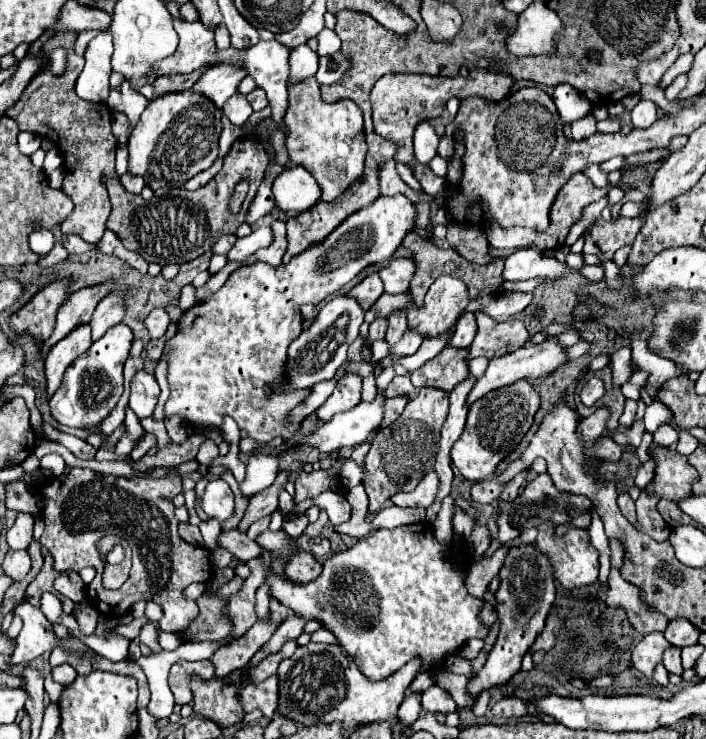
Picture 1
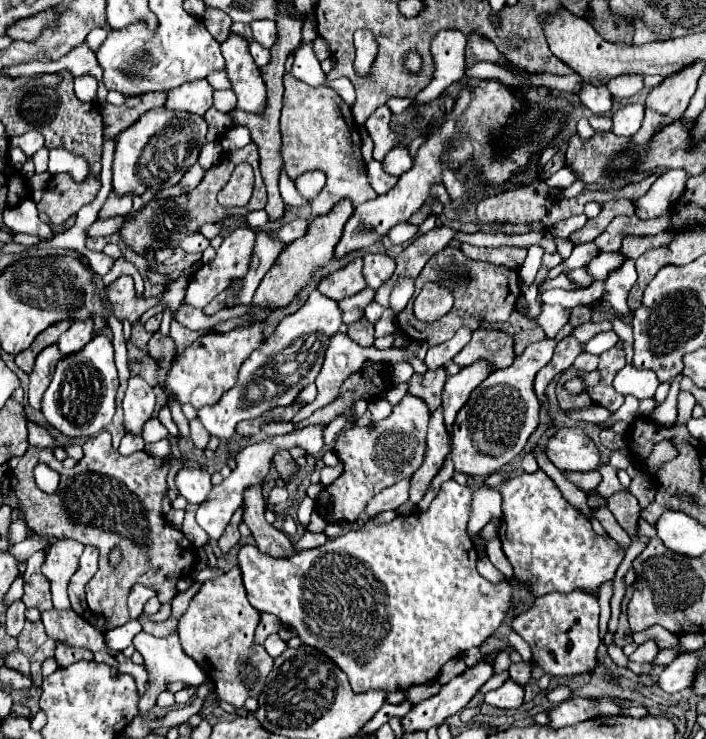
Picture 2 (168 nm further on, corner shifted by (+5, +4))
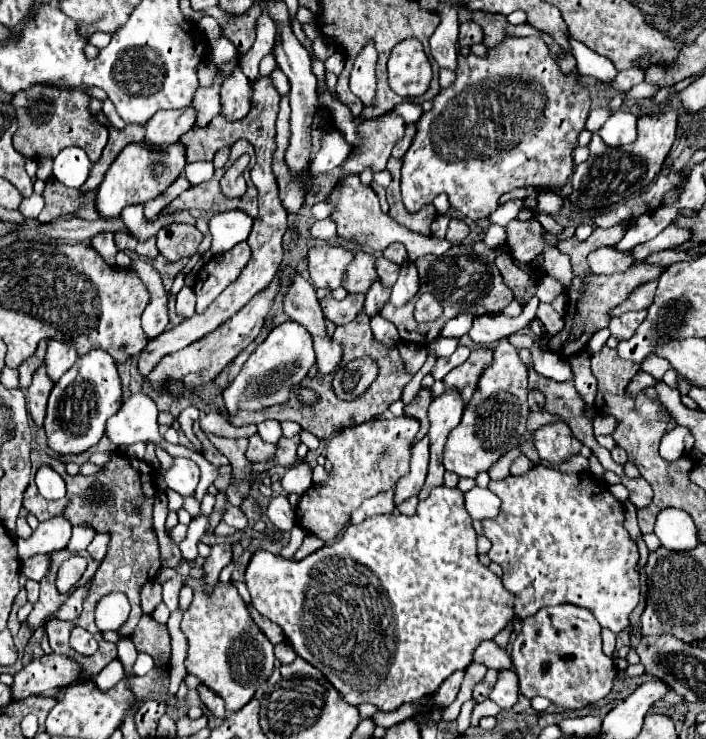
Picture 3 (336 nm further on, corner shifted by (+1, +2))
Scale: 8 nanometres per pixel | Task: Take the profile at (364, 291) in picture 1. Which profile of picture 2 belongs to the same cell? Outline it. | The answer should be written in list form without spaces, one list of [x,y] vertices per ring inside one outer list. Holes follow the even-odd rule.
[[[352,259],[346,267],[322,277],[318,281],[318,291],[330,299],[344,299],[356,295],[366,287],[362,279],[362,259]]]

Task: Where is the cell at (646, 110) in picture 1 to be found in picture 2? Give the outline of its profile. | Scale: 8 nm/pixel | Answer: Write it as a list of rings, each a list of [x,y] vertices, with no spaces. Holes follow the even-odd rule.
[[[634,103],[634,105],[626,105],[618,111],[612,113],[612,129],[610,133],[614,133],[616,137],[632,137],[644,119],[644,107]]]

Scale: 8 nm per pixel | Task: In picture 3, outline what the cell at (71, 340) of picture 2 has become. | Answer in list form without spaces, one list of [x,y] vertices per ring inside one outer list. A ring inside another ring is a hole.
[[[48,341],[48,351],[46,351],[46,367],[48,367],[48,375],[50,379],[56,383],[78,359],[78,351],[74,349],[74,345],[66,345],[64,341]]]

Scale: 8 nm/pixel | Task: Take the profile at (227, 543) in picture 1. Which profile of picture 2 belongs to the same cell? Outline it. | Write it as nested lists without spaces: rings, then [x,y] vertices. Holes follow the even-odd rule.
[[[450,479],[450,481],[442,483],[434,501],[422,513],[418,511],[418,513],[410,513],[410,515],[396,515],[390,523],[382,523],[382,525],[368,519],[358,529],[352,529],[352,531],[348,531],[348,533],[344,533],[336,539],[330,539],[316,549],[300,551],[300,553],[294,553],[292,557],[284,557],[284,559],[264,555],[262,551],[258,551],[256,545],[242,545],[240,551],[238,551],[238,567],[242,571],[242,581],[244,581],[248,601],[252,603],[252,607],[256,611],[272,613],[286,627],[292,627],[296,631],[296,635],[300,637],[302,645],[314,647],[316,651],[320,651],[328,659],[332,659],[336,663],[336,667],[340,667],[348,675],[348,681],[350,681],[350,687],[352,687],[354,693],[366,693],[370,689],[380,689],[380,691],[390,693],[390,691],[402,691],[402,689],[410,689],[414,685],[430,683],[438,677],[438,673],[440,673],[440,669],[446,661],[462,655],[464,651],[468,651],[472,647],[480,647],[500,627],[500,623],[506,619],[508,611],[514,607],[510,581],[504,579],[500,583],[490,583],[476,571],[478,555],[476,555],[474,543],[472,543],[468,529],[466,529],[468,517],[470,517],[470,495],[472,493],[466,485],[458,485],[456,481]]]

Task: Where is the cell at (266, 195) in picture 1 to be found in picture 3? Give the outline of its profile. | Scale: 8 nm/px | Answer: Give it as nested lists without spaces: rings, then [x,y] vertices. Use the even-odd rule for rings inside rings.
[[[236,67],[230,75],[224,77],[220,97],[222,97],[222,115],[226,119],[246,117],[246,113],[250,111],[252,85],[240,67]]]

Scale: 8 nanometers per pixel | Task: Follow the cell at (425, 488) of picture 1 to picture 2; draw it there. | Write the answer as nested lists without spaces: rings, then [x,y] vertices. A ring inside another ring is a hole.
[[[408,481],[402,483],[394,483],[390,487],[386,487],[382,493],[374,495],[374,499],[370,499],[366,503],[366,515],[368,517],[376,517],[382,511],[390,511],[396,509],[398,505],[402,505],[408,499]]]

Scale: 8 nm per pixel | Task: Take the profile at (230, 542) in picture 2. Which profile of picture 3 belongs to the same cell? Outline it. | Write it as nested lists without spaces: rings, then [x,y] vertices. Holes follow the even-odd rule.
[[[228,543],[212,545],[212,553],[208,555],[206,565],[204,565],[208,591],[216,585],[216,581],[218,581],[218,573],[220,573],[222,567],[226,567],[230,561],[232,561],[232,545],[228,545]]]

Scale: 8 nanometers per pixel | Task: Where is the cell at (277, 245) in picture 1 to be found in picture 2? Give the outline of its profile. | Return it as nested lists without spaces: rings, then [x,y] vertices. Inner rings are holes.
[[[236,229],[228,233],[222,245],[216,249],[216,257],[210,263],[204,263],[198,271],[192,273],[186,289],[186,303],[204,309],[220,291],[228,289],[232,281],[242,279],[246,275],[246,265],[250,263],[250,247],[254,247],[254,231],[252,229]]]

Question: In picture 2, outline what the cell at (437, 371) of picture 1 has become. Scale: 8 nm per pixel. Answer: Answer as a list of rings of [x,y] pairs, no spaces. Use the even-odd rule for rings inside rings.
[[[444,367],[438,371],[426,371],[424,375],[412,375],[412,379],[408,381],[410,385],[408,393],[422,399],[428,405],[430,413],[434,413],[440,407],[444,383],[446,383]]]

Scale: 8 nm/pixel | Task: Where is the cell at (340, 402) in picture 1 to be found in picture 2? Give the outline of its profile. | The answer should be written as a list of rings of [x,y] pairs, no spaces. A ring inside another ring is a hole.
[[[342,331],[334,333],[334,335],[330,337],[330,341],[328,341],[328,349],[326,349],[324,365],[322,365],[322,369],[320,369],[320,373],[318,373],[318,377],[316,377],[318,395],[316,395],[316,399],[314,399],[312,403],[308,403],[308,405],[300,407],[300,411],[298,411],[298,413],[292,417],[292,423],[300,423],[302,419],[310,417],[310,415],[312,415],[316,409],[320,409],[320,407],[324,407],[324,405],[332,403],[332,401],[338,397],[340,385],[346,381],[346,377],[348,377],[348,375],[352,375],[354,371],[358,371],[358,367],[362,367],[362,363],[364,363],[366,359],[389,365],[394,365],[399,362],[407,362],[412,357],[419,358],[423,361],[428,349],[429,345],[427,343],[418,343],[416,341],[411,341],[406,349],[397,349],[391,347],[384,350],[378,350],[374,346],[364,349],[364,347],[358,347],[358,343],[354,343],[354,341],[352,341],[352,339],[346,335],[346,333],[342,333]]]

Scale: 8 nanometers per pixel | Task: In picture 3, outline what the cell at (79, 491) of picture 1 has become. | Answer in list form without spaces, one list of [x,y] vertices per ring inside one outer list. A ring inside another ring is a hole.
[[[32,449],[32,475],[36,473],[36,469],[40,465],[52,465],[58,473],[62,473],[64,481],[66,481],[66,497],[60,499],[60,501],[46,501],[34,481],[30,481],[30,485],[26,487],[24,491],[24,509],[26,513],[34,515],[38,521],[46,521],[50,517],[66,517],[72,525],[78,525],[78,527],[92,527],[94,531],[100,531],[100,533],[108,533],[110,535],[110,543],[108,543],[108,555],[104,557],[102,565],[98,567],[96,575],[94,575],[94,585],[90,587],[88,595],[86,595],[86,601],[84,601],[84,611],[80,613],[80,617],[70,623],[70,621],[50,621],[46,625],[46,631],[48,631],[48,641],[50,641],[50,647],[58,653],[58,655],[66,655],[69,658],[78,662],[82,669],[86,669],[86,673],[90,673],[92,677],[98,675],[110,661],[116,659],[116,643],[110,643],[110,641],[104,641],[102,637],[102,631],[96,627],[94,623],[94,611],[96,611],[96,605],[98,601],[108,595],[108,593],[114,593],[114,591],[120,591],[128,597],[130,605],[132,605],[132,613],[128,617],[128,621],[116,631],[118,635],[130,635],[134,631],[134,627],[138,625],[140,621],[140,599],[138,599],[138,591],[144,583],[152,581],[156,575],[158,575],[158,569],[160,569],[160,545],[158,545],[158,535],[156,535],[156,529],[154,529],[154,523],[152,523],[152,505],[154,505],[154,499],[156,499],[156,485],[154,485],[154,471],[150,467],[150,475],[142,475],[134,465],[132,465],[132,459],[128,459],[126,455],[118,453],[118,451],[112,451],[110,453],[110,461],[104,465],[102,471],[98,473],[92,473],[92,475],[68,475],[66,469],[64,469],[64,463],[48,453],[42,453],[38,449]],[[74,625],[80,625],[84,629],[88,629],[100,649],[98,653],[90,657],[84,657],[82,655],[75,655],[75,651],[70,647],[68,643],[68,637],[70,637],[70,631]]]

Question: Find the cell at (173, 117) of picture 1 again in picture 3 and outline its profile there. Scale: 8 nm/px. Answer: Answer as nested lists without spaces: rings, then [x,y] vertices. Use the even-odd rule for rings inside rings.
[[[142,141],[128,145],[128,149],[122,151],[116,157],[116,161],[110,165],[104,181],[98,187],[98,197],[96,197],[98,213],[102,217],[120,217],[120,211],[124,207],[146,203],[158,197],[164,189],[168,189],[170,183],[178,179],[184,167],[186,167],[186,153],[180,141],[170,145],[170,149],[142,149]]]

